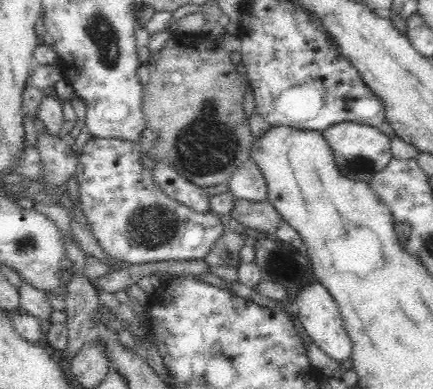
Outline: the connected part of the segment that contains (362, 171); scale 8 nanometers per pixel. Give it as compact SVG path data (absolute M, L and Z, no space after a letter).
M341 122L329 126L321 133L333 150L335 161L342 174L346 174L352 179L369 182L374 173L385 169L393 159L390 137L374 126L357 122Z

